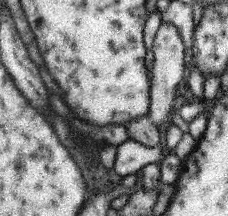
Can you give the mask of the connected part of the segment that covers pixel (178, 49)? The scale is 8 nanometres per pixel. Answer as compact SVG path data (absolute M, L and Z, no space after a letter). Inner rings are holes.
M160 23L152 41L151 51L153 52L152 79L149 82L147 116L151 124L158 130L162 124L171 122L170 116L174 108L176 84L184 76L184 45L172 24Z

